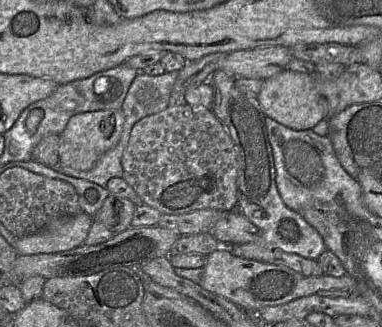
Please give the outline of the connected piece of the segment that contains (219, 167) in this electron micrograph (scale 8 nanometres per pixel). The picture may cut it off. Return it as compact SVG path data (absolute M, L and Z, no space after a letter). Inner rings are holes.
M184 104L144 117L133 126L121 164L123 179L145 205L164 215L180 215L200 209L225 212L237 207L238 150L220 120L210 109Z

